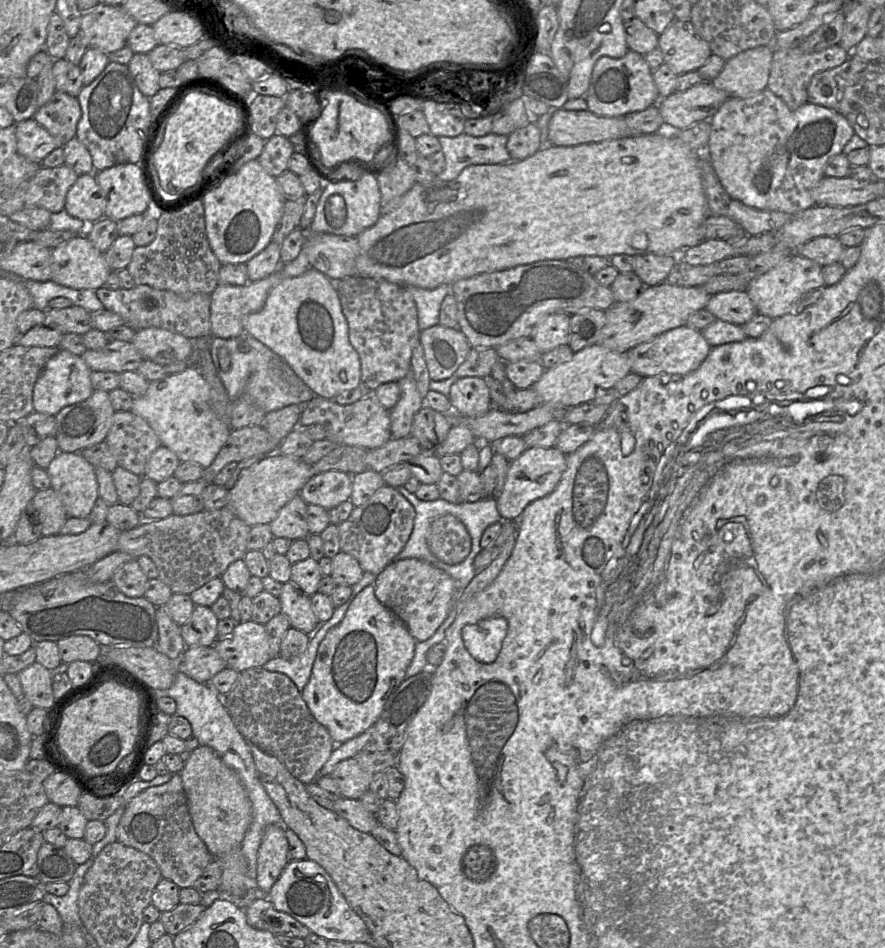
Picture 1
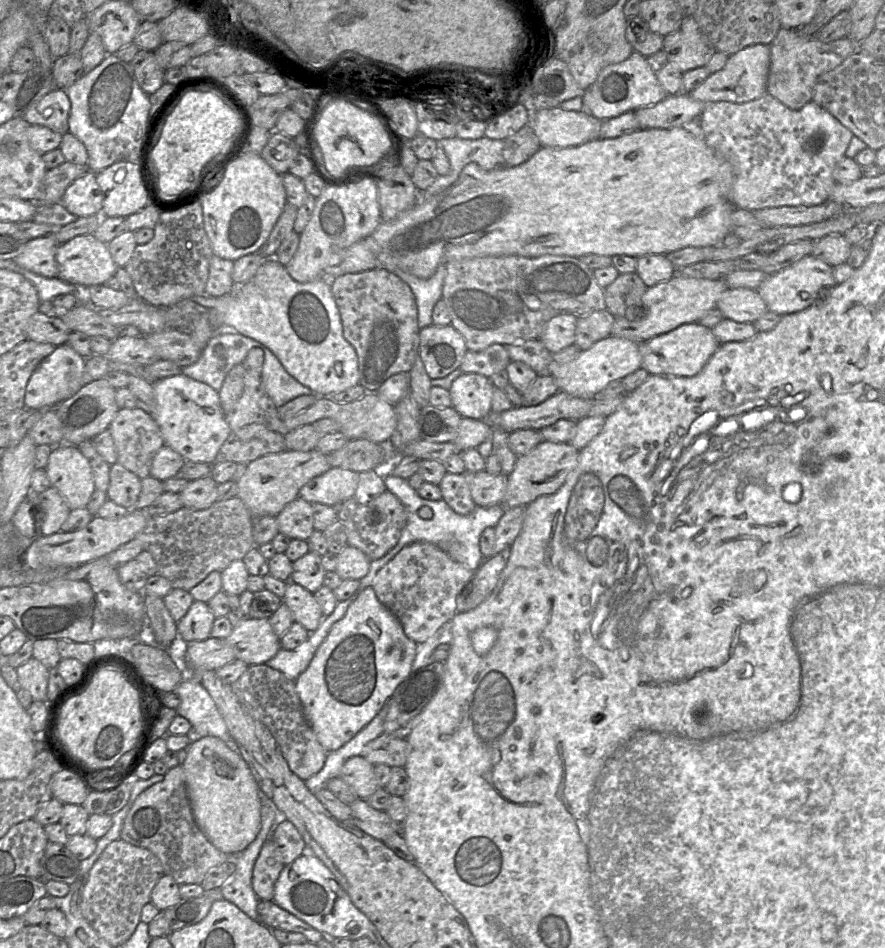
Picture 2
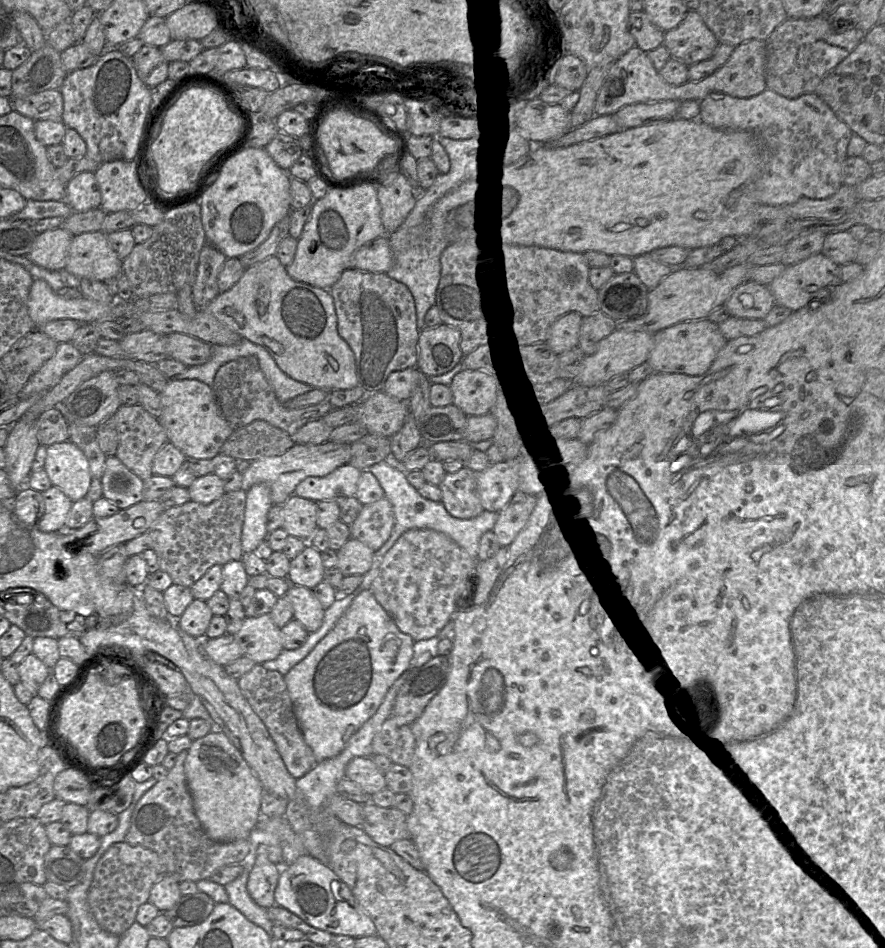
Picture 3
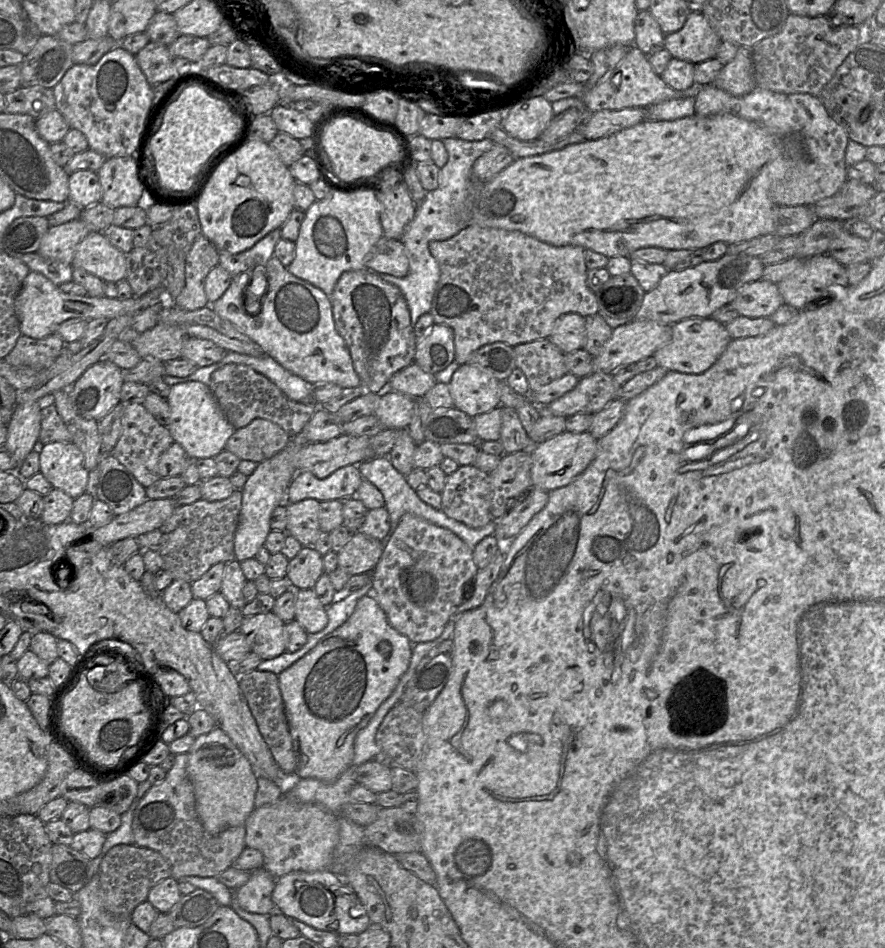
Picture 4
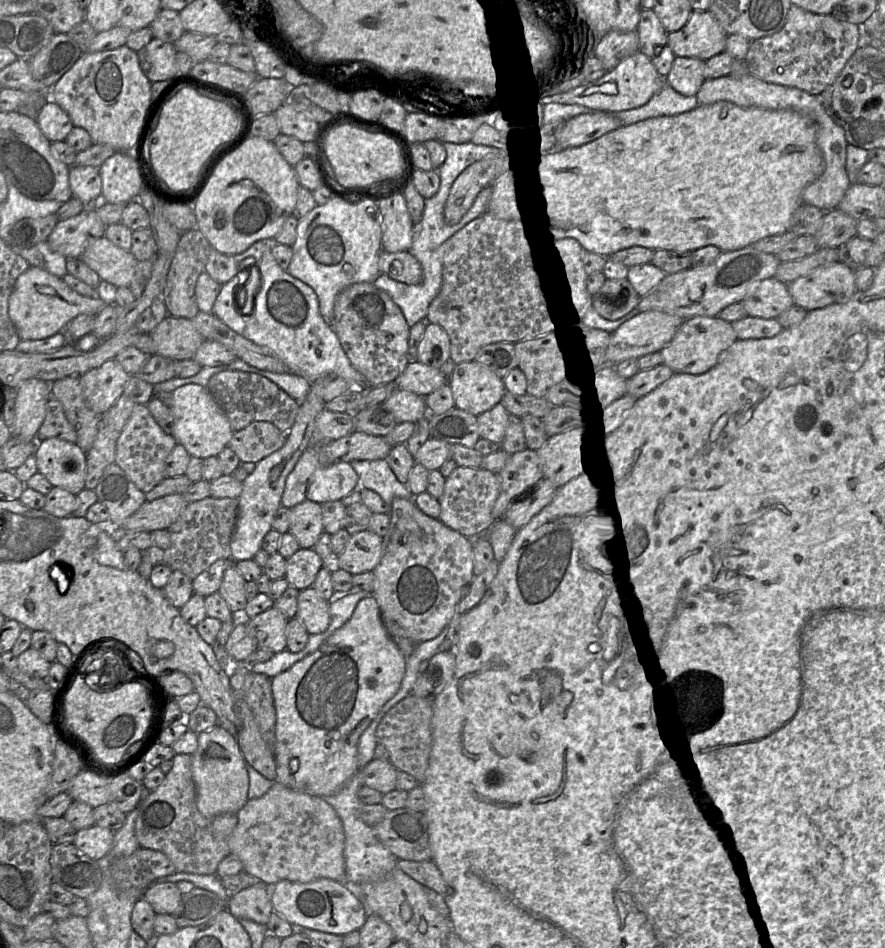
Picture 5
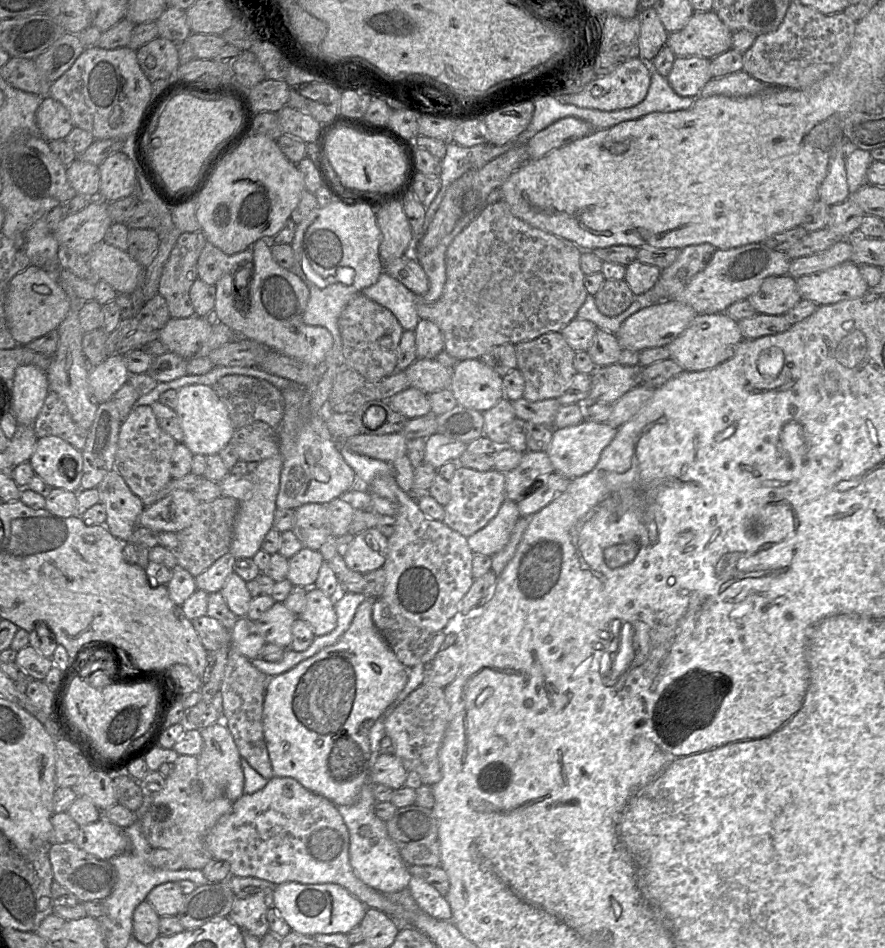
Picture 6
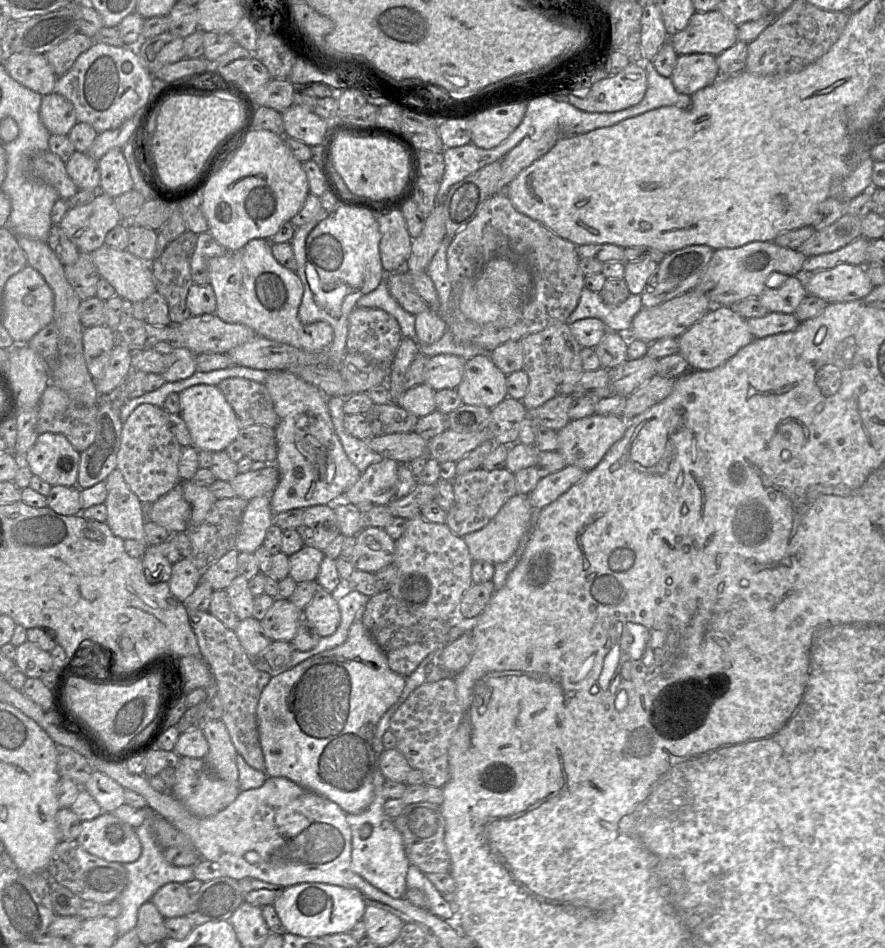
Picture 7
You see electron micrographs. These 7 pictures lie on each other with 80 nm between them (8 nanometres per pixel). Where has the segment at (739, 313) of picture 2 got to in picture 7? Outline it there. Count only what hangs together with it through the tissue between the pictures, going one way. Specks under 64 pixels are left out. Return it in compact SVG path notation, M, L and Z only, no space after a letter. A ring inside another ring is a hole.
M777 273L771 274L766 282L766 288L759 297L751 298L758 298L768 312L793 314L798 305L808 295L805 276L783 274L782 277L785 278L783 282L780 282L779 277L775 276L777 276Z

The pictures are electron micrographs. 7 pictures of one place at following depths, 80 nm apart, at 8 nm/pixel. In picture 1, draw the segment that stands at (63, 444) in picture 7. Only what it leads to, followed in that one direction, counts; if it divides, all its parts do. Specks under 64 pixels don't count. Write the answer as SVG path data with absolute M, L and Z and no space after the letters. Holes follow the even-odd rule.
M61 452L46 468L68 517L88 518L99 498L94 467L78 452Z

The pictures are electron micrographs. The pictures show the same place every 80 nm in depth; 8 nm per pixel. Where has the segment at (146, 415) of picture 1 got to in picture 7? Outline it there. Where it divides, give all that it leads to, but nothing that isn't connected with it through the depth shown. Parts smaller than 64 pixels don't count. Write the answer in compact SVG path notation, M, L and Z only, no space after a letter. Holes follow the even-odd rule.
M193 385L180 392L179 398L181 405L179 415L185 421L196 449L212 452L224 451L231 442L236 440L240 430L236 415L217 386Z

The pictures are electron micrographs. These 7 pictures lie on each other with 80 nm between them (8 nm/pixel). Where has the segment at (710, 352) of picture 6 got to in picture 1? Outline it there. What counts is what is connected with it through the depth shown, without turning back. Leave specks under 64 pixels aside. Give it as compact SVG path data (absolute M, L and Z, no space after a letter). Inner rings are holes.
M683 325L666 331L650 341L638 344L626 354L631 372L643 378L650 376L674 378L695 371L705 360L711 348L701 331Z

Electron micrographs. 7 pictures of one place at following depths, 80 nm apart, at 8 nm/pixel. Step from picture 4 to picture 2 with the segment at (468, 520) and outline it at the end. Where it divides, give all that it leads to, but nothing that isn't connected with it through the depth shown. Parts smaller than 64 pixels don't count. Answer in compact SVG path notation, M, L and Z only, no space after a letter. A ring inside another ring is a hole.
M446 473L439 484L442 499L458 514L469 515L476 509L469 485L463 474Z

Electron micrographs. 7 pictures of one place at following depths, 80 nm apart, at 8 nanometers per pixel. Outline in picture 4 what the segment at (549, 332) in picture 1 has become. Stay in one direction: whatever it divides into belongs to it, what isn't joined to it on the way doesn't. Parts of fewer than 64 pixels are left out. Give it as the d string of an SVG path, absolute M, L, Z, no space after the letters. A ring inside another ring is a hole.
M577 313L558 318L548 338L564 354L582 349L586 340L586 319Z

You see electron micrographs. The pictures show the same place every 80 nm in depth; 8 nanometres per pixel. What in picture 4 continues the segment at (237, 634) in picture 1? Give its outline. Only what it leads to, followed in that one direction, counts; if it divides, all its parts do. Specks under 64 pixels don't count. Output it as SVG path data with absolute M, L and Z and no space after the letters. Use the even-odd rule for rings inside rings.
M273 611L244 617L239 631L247 638L250 651L262 660L287 651L286 623Z

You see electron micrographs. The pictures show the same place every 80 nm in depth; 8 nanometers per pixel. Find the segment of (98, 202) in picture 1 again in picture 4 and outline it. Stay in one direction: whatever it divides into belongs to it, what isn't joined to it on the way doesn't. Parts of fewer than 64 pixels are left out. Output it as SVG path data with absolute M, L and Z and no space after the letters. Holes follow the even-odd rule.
M78 170L69 175L69 201L81 208L90 207L102 198L102 186L97 172Z

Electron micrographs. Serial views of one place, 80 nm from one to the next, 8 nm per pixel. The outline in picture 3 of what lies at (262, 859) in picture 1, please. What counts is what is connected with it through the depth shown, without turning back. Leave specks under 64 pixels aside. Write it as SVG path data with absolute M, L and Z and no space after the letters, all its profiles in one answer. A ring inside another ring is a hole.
M272 862L249 866L247 891L253 901L262 908L275 905L275 889L280 877L281 866Z

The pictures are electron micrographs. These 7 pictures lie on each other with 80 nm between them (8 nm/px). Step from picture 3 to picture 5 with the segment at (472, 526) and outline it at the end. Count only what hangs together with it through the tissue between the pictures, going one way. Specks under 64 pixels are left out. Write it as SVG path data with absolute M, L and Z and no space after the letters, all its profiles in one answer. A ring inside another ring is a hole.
M387 459L354 460L350 465L358 474L360 488L366 488L379 494L389 505L395 498L413 499L407 485L396 478Z

